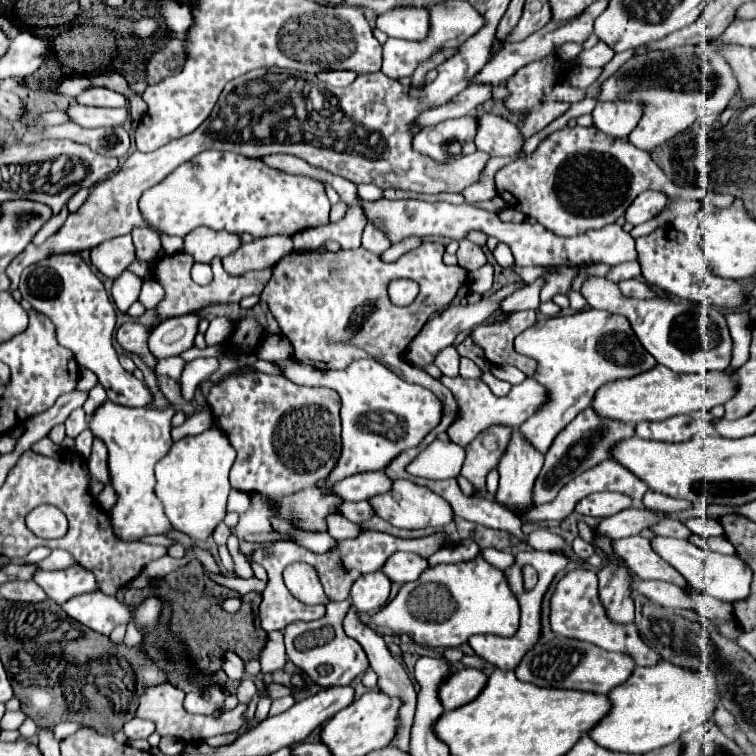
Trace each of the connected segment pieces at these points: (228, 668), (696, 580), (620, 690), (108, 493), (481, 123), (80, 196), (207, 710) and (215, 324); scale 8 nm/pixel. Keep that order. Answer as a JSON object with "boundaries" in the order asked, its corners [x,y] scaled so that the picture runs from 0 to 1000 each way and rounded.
{"boundaries":[[[[298,864],[295,885],[298,885],[300,896],[308,898],[308,901],[319,901],[321,893],[324,893],[324,877],[313,864]]],[[[874,708],[861,713],[861,724],[885,747],[890,747],[906,763],[906,769],[914,776],[919,776],[922,782],[935,784],[935,787],[954,792],[954,795],[962,795],[962,798],[991,790],[991,774],[993,774],[996,758],[975,734],[954,734],[954,731],[933,729],[909,713],[890,713],[890,710],[874,710]]],[[[882,874],[866,882],[840,882],[837,893],[821,903],[821,909],[811,909],[803,922],[808,930],[806,943],[774,972],[806,993],[837,999],[882,988],[882,983],[896,980],[901,970],[933,956],[948,933],[943,890],[917,890]]],[[[142,642],[142,644],[131,652],[128,665],[131,665],[139,676],[144,676],[144,671],[152,665],[152,649],[149,649],[149,644],[147,644],[147,642]]],[[[631,149],[628,192],[647,205],[681,205],[689,200],[692,184],[676,160],[652,149]]],[[[107,250],[101,257],[98,257],[89,269],[89,275],[91,280],[99,280],[115,263],[118,253],[115,250]]],[[[247,917],[242,935],[245,935],[250,943],[266,943],[266,946],[279,946],[279,943],[287,938],[284,930],[276,930],[276,927],[266,925],[261,917]]],[[[284,419],[279,427],[276,427],[276,435],[271,440],[271,451],[279,454],[279,456],[287,456],[287,454],[298,454],[300,451],[300,438],[308,438],[311,433],[311,422],[306,419]]]]}

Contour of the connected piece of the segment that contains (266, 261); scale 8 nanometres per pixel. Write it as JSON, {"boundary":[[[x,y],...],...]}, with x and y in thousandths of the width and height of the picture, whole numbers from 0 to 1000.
{"boundary":[[[345,313],[332,321],[321,321],[308,337],[295,340],[295,353],[303,364],[321,364],[364,351],[372,340],[388,332],[385,313]]]}

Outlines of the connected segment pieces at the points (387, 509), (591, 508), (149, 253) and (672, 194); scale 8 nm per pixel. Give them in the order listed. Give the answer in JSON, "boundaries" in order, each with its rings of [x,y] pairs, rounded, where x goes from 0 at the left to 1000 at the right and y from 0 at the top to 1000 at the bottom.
{"boundaries":[[[[522,636],[520,644],[509,655],[496,655],[488,660],[488,668],[493,671],[496,681],[515,689],[522,697],[541,697],[541,700],[557,700],[557,697],[583,697],[599,687],[599,676],[591,663],[586,663],[581,655],[567,649],[565,644],[549,642],[544,636]]],[[[784,652],[761,668],[761,679],[779,684],[806,684],[824,673],[832,673],[835,665],[837,663],[821,652]]],[[[176,303],[176,321],[181,327],[181,340],[189,345],[202,343],[205,337],[210,337],[213,332],[213,319],[210,311],[194,303]]],[[[761,165],[731,173],[697,210],[684,210],[660,224],[655,231],[655,245],[657,255],[673,274],[705,287],[734,311],[769,311],[774,306],[813,295],[837,263],[856,250],[874,253],[888,266],[935,263],[930,250],[896,247],[885,239],[861,205],[837,194],[829,181],[803,181],[787,165]]]]}

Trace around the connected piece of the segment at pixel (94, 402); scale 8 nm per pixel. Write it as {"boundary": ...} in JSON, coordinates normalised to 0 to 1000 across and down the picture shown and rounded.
{"boundary":[[[131,507],[127,508],[116,520],[116,526],[110,536],[110,541],[119,552],[124,544],[142,529],[142,521],[136,511]]]}

